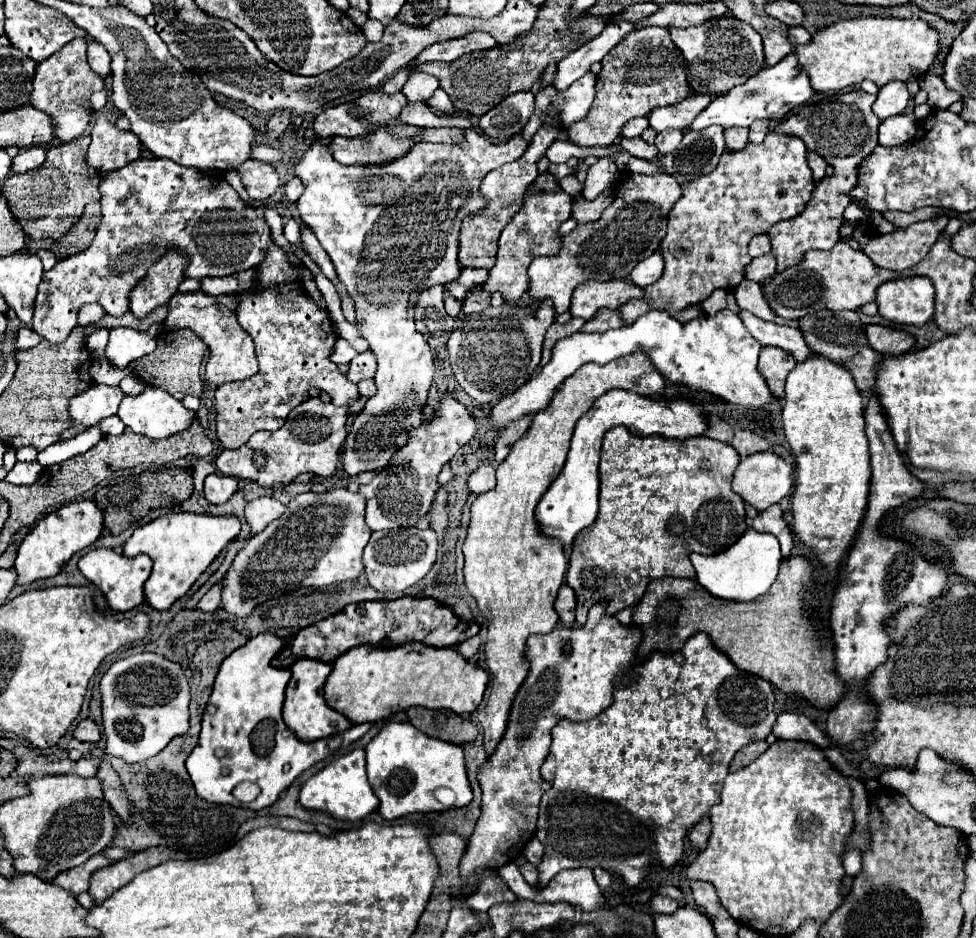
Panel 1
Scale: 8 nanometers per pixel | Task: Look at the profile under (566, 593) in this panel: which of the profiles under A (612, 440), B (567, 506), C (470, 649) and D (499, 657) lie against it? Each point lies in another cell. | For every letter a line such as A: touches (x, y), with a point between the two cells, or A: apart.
A: touches (575, 600)
B: apart
C: apart
D: touches (554, 602)

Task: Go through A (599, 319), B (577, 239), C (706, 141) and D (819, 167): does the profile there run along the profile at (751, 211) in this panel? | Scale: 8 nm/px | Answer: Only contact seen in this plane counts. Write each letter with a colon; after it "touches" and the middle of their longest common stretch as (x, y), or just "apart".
A: touches (621, 317)
B: touches (667, 217)
C: touches (707, 173)
D: touches (810, 168)

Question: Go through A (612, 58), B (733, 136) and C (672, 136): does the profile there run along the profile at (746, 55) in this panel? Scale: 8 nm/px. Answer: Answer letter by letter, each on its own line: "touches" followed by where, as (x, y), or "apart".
A: touches (683, 58)
B: apart
C: apart

